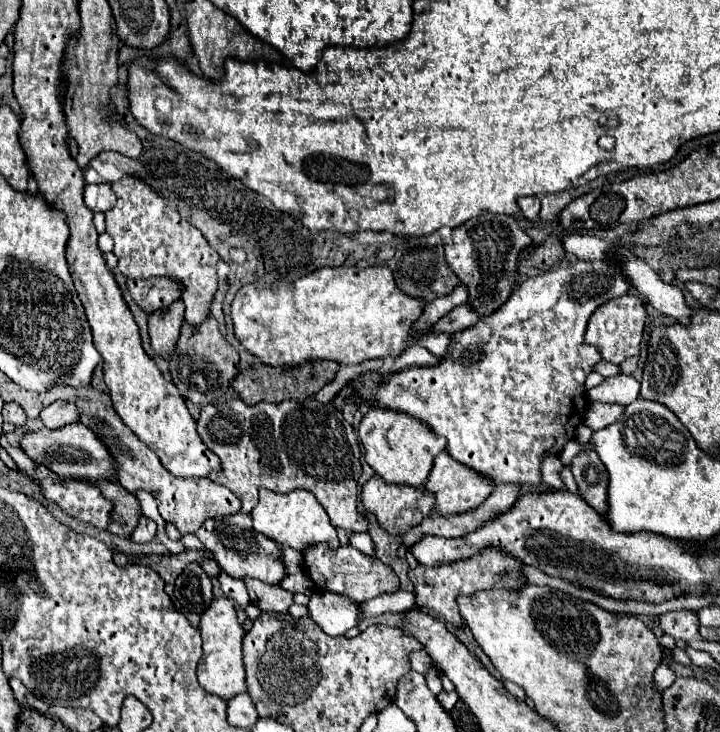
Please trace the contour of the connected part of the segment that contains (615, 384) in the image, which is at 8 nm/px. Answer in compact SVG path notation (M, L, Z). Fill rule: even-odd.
M619 374L619 376L607 378L603 384L591 388L587 391L587 395L591 402L599 401L627 406L629 402L639 398L639 382L633 376Z

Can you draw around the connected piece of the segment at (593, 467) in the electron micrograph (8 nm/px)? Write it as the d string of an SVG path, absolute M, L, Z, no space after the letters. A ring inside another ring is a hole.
M581 452L573 458L571 472L575 482L579 484L579 494L589 506L593 506L599 514L609 510L607 504L607 490L609 490L609 474L597 452Z

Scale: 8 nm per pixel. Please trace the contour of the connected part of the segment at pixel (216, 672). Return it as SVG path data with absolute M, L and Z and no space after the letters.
M215 598L213 606L205 610L201 616L201 626L199 626L201 638L203 638L203 656L197 666L197 676L199 684L205 692L217 694L223 700L231 700L239 694L247 692L247 682L245 682L245 664L243 664L243 628L237 622L235 606L229 598Z

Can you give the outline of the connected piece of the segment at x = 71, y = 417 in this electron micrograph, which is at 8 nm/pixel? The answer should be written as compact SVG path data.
M57 400L49 404L47 408L43 408L39 416L47 428L61 428L61 426L69 426L79 420L79 408L71 402Z

